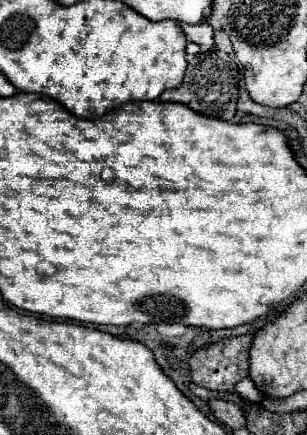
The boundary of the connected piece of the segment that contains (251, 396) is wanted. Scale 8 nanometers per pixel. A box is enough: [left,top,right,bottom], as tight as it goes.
[237,378,263,402]

